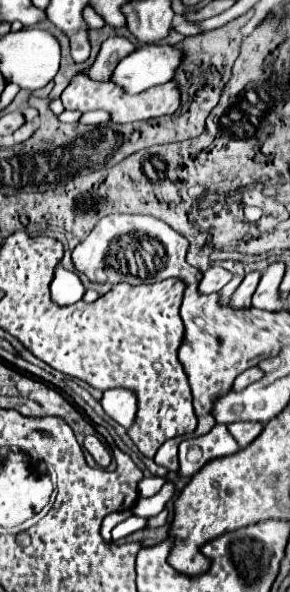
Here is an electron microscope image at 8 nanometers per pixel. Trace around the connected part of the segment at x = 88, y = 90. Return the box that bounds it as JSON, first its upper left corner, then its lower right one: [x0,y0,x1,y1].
[62,72,180,124]

